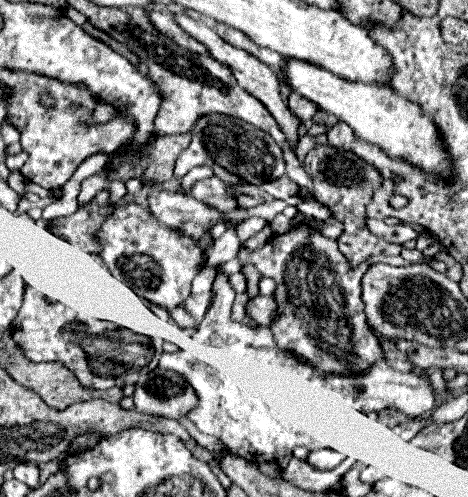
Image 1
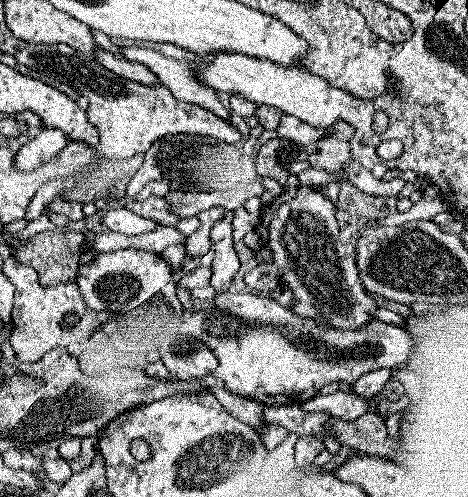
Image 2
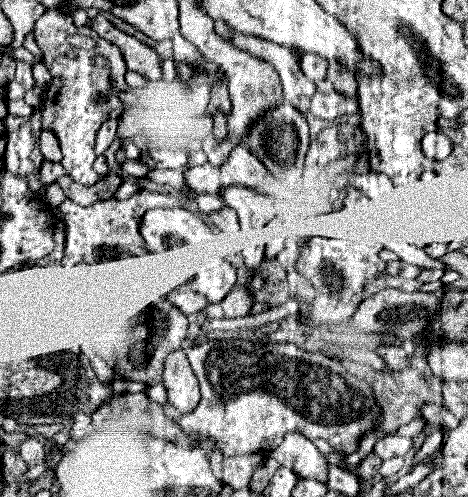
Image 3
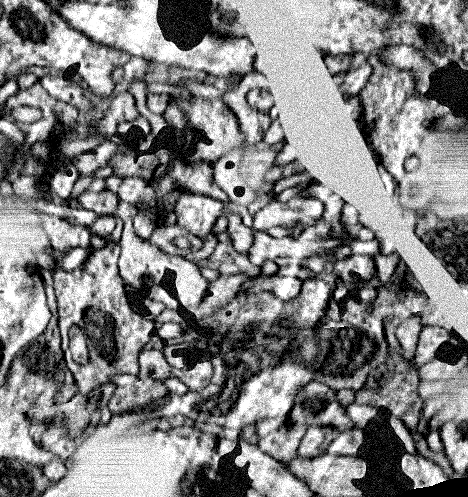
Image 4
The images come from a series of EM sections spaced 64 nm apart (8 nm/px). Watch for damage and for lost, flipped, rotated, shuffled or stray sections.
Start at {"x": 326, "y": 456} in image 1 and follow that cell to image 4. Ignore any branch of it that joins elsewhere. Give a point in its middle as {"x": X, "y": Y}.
{"x": 439, "y": 370}

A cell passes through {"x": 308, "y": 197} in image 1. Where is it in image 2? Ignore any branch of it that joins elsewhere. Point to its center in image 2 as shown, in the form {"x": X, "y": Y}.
{"x": 315, "y": 178}

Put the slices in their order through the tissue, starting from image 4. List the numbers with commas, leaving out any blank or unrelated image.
4, 3, 2, 1

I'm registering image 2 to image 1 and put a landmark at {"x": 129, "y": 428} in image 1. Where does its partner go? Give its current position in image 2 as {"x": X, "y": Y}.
{"x": 162, "y": 394}

